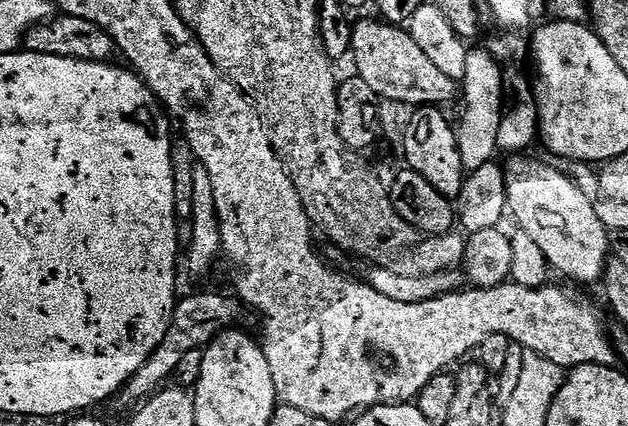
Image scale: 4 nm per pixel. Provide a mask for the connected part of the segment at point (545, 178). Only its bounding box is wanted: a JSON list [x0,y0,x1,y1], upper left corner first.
[504,156,610,282]

